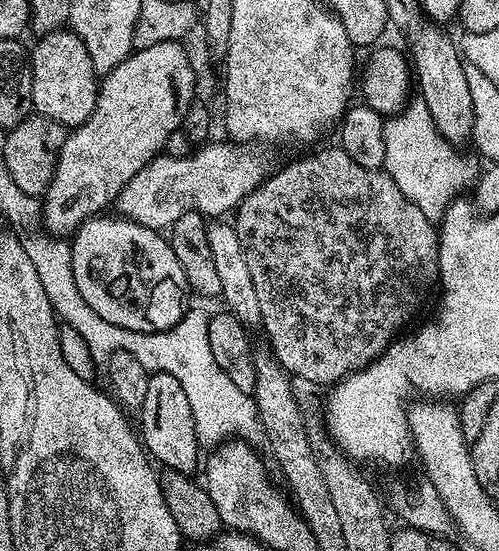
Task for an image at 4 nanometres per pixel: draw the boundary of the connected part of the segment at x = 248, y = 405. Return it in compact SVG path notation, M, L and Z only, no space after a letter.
M59 238L48 241L47 248L31 246L27 248L27 253L33 266L37 266L37 274L41 274L41 286L45 286L45 294L49 294L56 317L81 334L93 357L106 358L114 352L128 352L141 362L141 366L145 366L148 374L173 374L173 378L181 382L181 390L185 390L185 398L189 398L189 406L195 412L195 433L200 449L214 449L232 435L230 432L243 432L251 423L256 423L254 399L248 393L237 390L225 370L213 362L213 350L209 350L208 313L188 311L168 332L134 332L105 322L105 318L98 316L93 306L81 298L81 290L77 290L70 247Z

